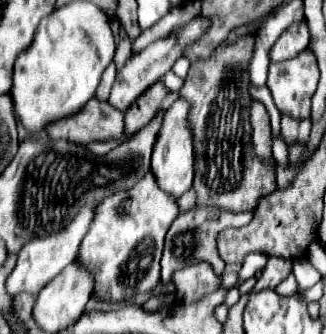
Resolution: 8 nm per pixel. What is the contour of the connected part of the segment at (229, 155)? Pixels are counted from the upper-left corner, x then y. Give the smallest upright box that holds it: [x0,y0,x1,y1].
[180,32,276,212]

